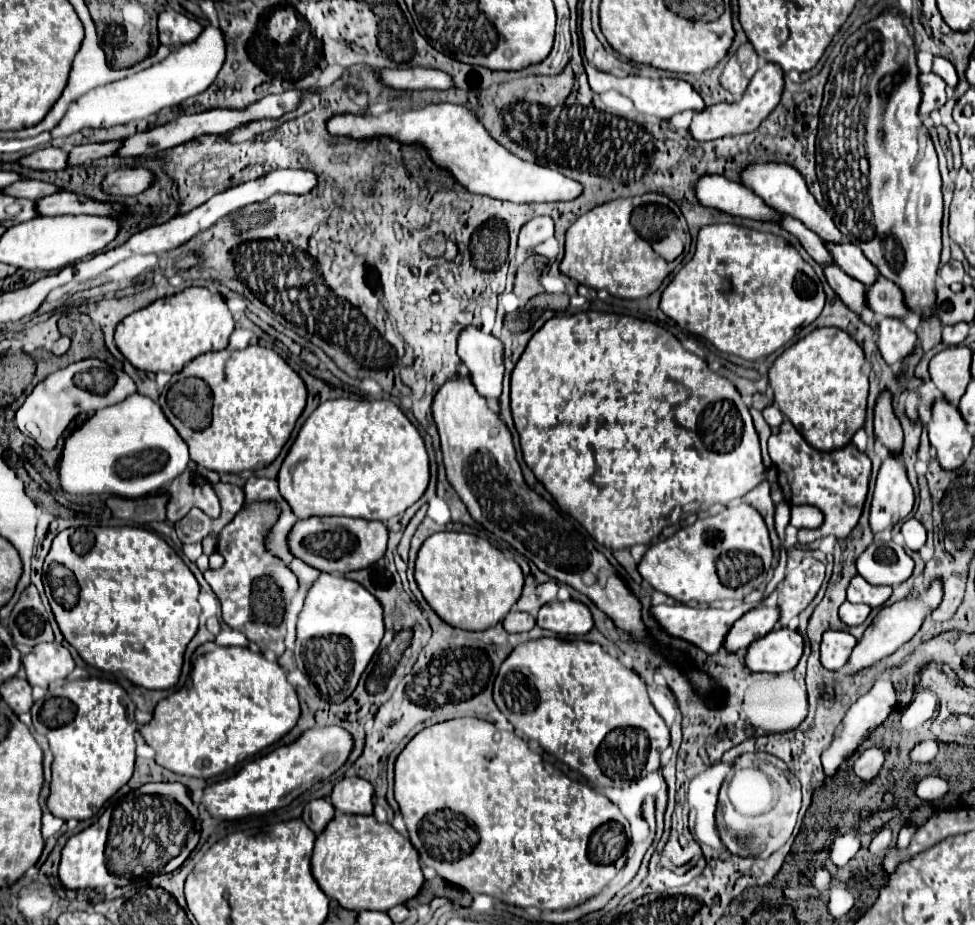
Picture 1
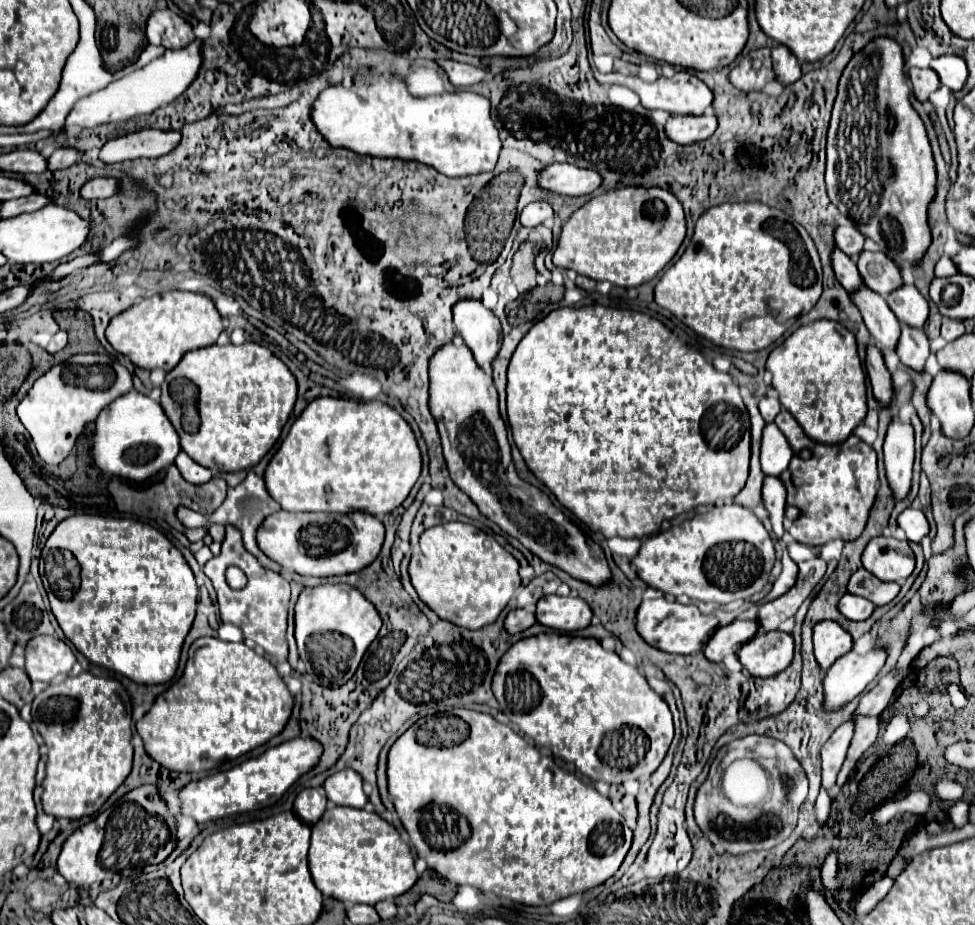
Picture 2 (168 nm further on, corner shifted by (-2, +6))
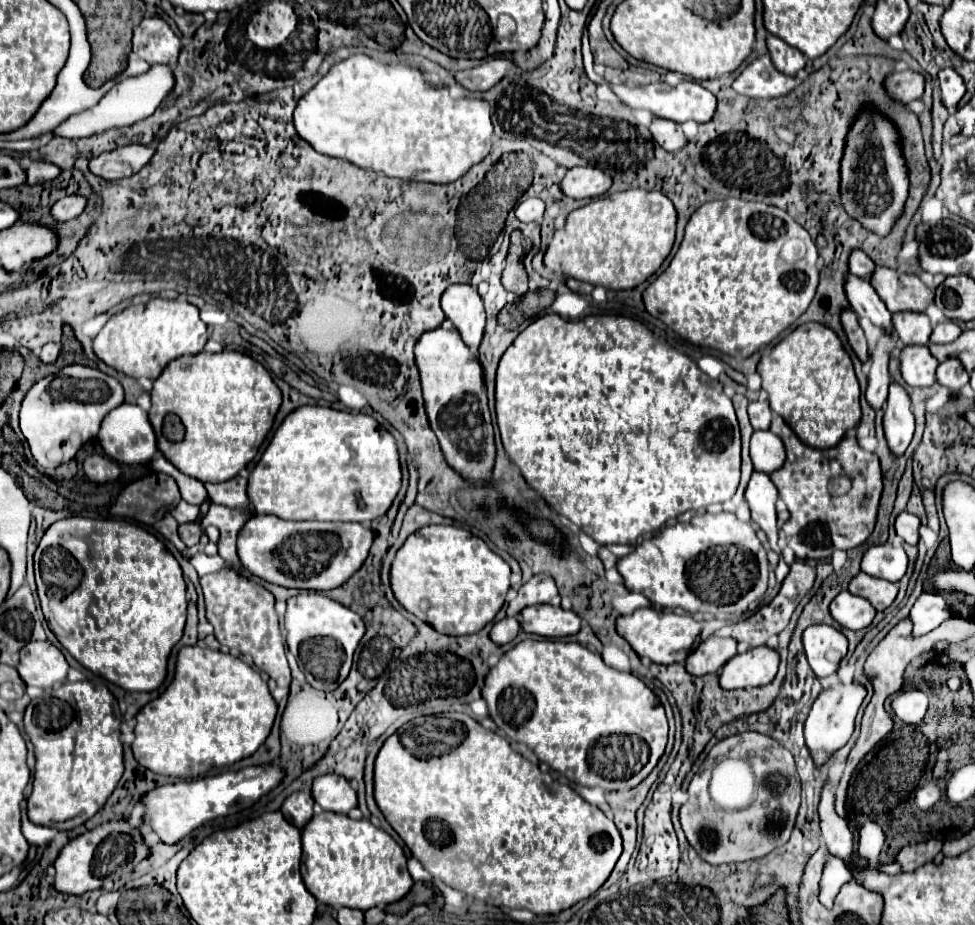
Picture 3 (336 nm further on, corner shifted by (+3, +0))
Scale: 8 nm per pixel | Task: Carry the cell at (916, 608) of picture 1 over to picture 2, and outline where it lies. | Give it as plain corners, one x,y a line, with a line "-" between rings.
870,650
864,656
848,652
834,662
824,676
824,712
838,712
876,678
886,662
884,650

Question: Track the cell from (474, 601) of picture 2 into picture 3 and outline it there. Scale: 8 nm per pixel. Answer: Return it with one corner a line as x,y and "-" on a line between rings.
425,526
413,532
397,552
391,566
391,588
401,606
411,614
415,614
419,620
431,624
437,632
451,636
475,634
481,628
485,628
505,602
505,594
509,590
509,578
511,578
509,564
493,550
489,550
489,546
479,536
459,526

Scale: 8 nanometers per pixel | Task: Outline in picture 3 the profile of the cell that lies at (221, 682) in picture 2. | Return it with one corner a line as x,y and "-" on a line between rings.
185,646
179,650
175,678
169,688
157,700
145,704
137,714
133,756
141,766
155,774
199,778
205,776
211,766
223,768
251,756
267,740
275,716
277,702
273,700
267,682
259,676
257,670
221,650

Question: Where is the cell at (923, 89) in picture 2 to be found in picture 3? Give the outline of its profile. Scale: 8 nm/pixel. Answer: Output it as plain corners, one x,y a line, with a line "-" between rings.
905,70
905,72
893,72
887,78
887,90
891,92
891,96
895,100
899,100
901,104
909,104
913,100
919,100
923,96
923,88
925,88
925,78
919,72
913,70

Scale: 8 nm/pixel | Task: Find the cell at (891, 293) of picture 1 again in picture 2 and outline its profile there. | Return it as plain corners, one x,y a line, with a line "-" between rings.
906,284
888,294
888,306
902,324
912,328
924,328
930,312
926,298
916,290
916,286

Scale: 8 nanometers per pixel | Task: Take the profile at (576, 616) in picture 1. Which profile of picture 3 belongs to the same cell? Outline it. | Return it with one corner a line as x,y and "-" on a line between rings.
537,604
521,612
521,628
529,634
539,634
547,638
573,636
581,628
581,618
573,610
563,610
561,606

